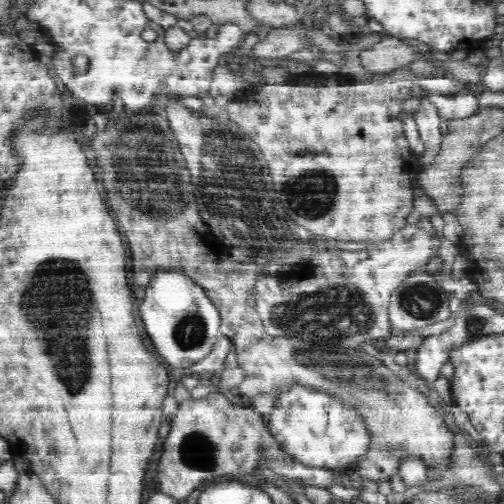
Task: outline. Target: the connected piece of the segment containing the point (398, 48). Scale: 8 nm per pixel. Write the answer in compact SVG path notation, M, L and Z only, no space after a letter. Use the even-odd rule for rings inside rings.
M385 34L381 42L365 49L359 58L366 71L378 75L410 66L418 55L418 48L406 44L400 37Z

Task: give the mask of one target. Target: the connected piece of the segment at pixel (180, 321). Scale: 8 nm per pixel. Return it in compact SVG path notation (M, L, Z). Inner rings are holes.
M162 272L146 288L140 304L140 318L163 362L172 368L186 368L202 360L220 335L221 316L208 300L204 288L180 272Z

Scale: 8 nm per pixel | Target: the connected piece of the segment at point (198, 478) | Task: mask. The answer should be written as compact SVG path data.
M211 393L202 399L189 398L179 404L171 422L154 481L158 491L179 501L190 496L206 480L220 481L230 474L258 474L260 466L268 468L268 472L274 470L272 474L276 476L290 478L288 483L300 481L320 488L338 483L330 469L300 464L280 448L266 425L266 419L252 403L237 394L228 397L222 393Z

